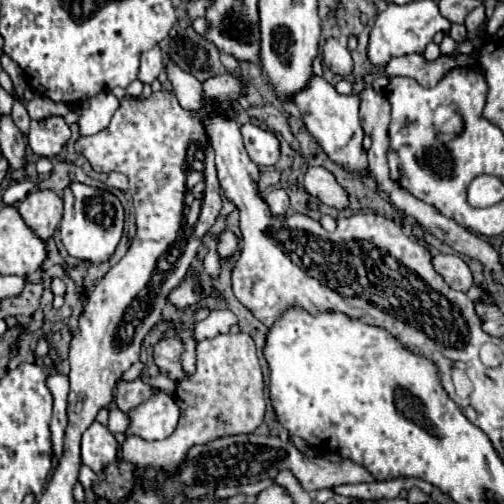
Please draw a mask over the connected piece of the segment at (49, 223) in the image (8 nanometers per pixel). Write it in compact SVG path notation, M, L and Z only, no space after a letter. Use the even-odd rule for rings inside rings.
M33 190L17 204L17 210L35 236L47 242L61 222L63 200L51 190Z

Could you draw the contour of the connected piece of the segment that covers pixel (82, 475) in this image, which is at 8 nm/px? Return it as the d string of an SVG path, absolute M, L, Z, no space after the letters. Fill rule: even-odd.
M81 466L81 472L79 472L79 482L83 484L85 490L91 490L95 484L97 484L97 474L87 468L87 466Z

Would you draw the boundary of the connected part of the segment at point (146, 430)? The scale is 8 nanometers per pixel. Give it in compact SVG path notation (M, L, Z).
M157 392L147 402L133 408L129 416L131 426L127 430L127 436L137 434L145 440L165 440L167 436L173 434L177 426L179 406L169 394Z

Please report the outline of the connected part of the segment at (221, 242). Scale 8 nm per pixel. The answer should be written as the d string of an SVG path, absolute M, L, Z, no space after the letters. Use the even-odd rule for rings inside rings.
M225 230L223 234L219 234L219 238L217 238L217 254L221 258L225 258L225 260L231 258L237 252L237 248L239 248L239 238L237 238L235 232Z

